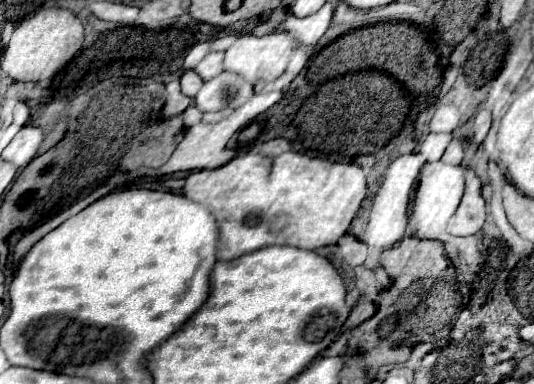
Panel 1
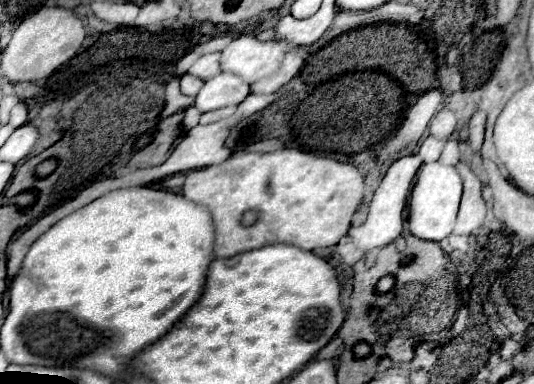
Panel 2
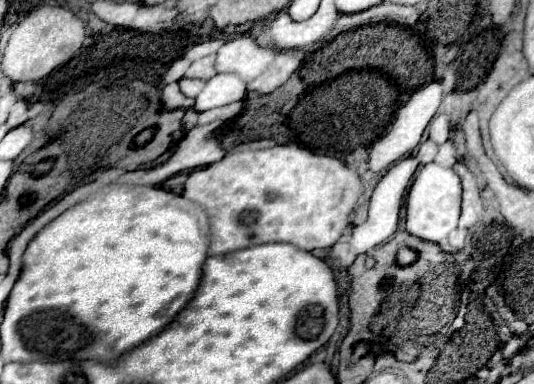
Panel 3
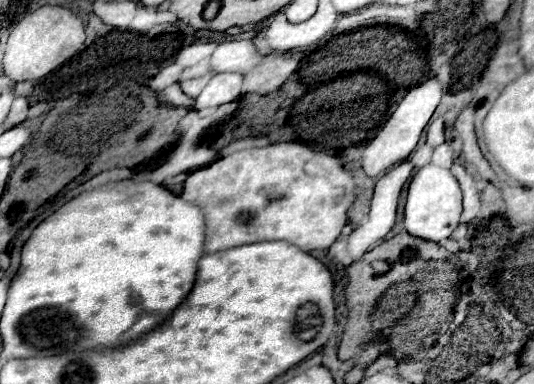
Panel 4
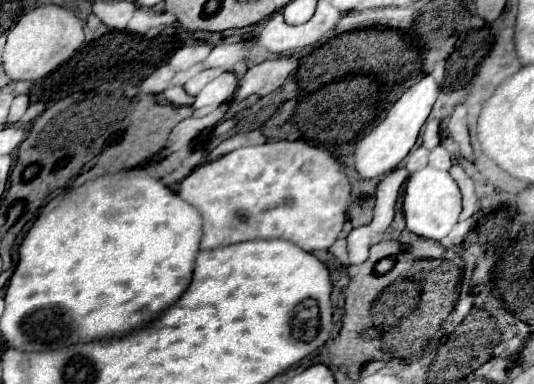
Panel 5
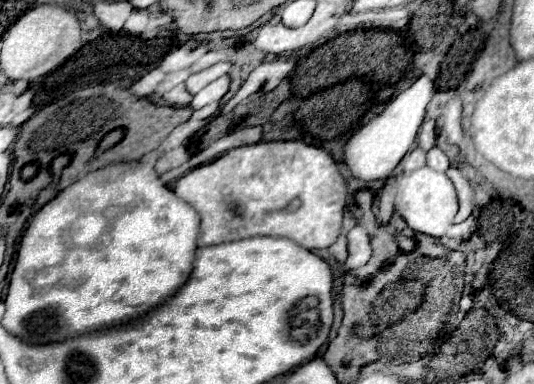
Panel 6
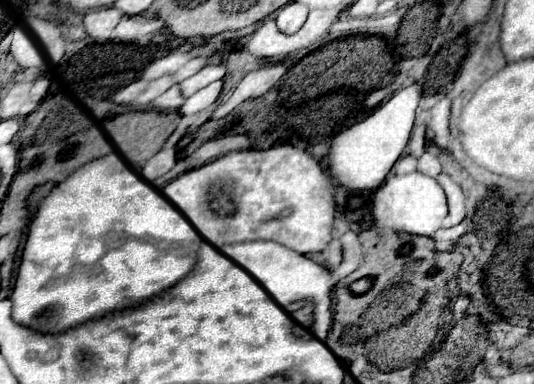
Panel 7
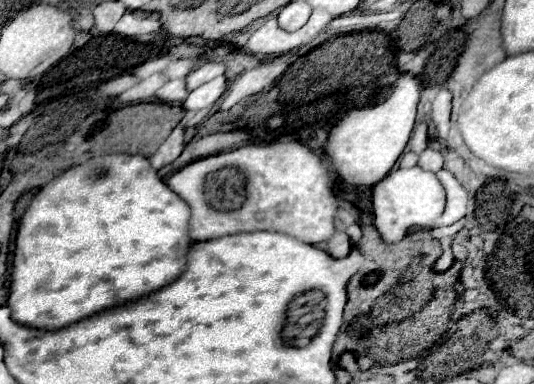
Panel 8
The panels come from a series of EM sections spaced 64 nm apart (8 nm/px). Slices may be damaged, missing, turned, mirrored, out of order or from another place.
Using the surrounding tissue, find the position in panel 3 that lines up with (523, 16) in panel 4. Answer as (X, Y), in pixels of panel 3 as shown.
(523, 16)

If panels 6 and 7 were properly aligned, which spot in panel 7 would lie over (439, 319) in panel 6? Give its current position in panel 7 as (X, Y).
(431, 326)

